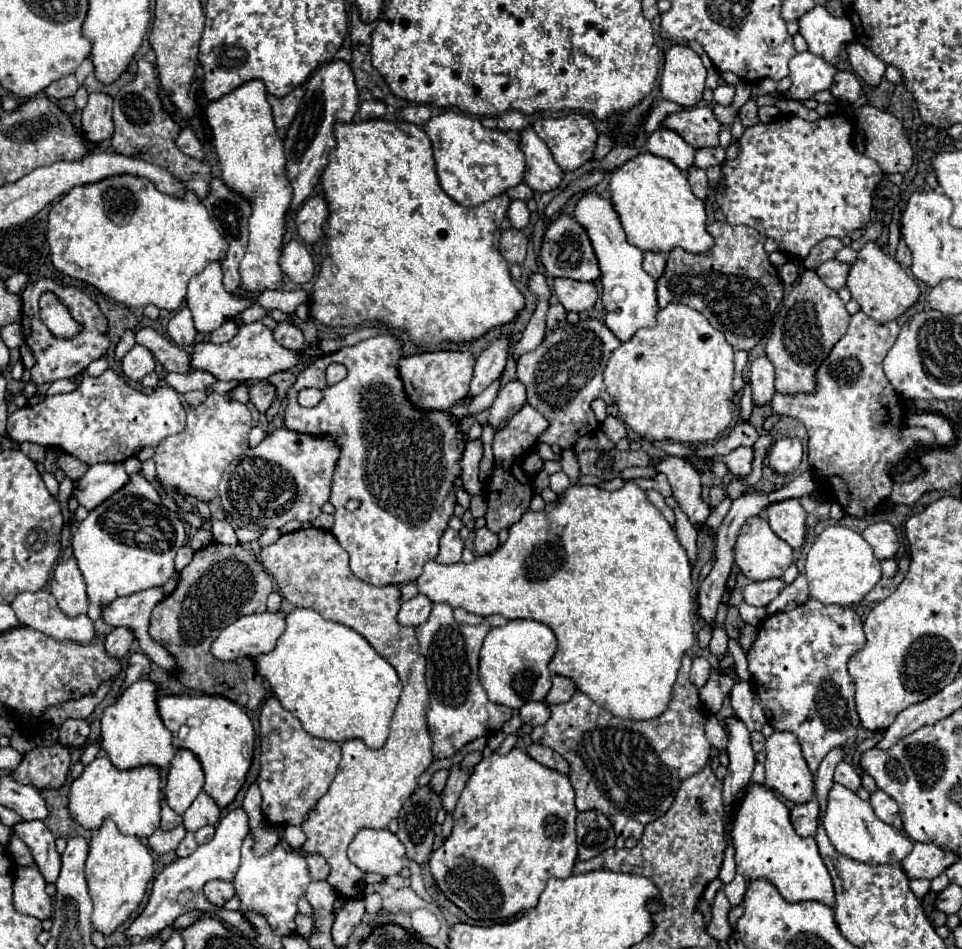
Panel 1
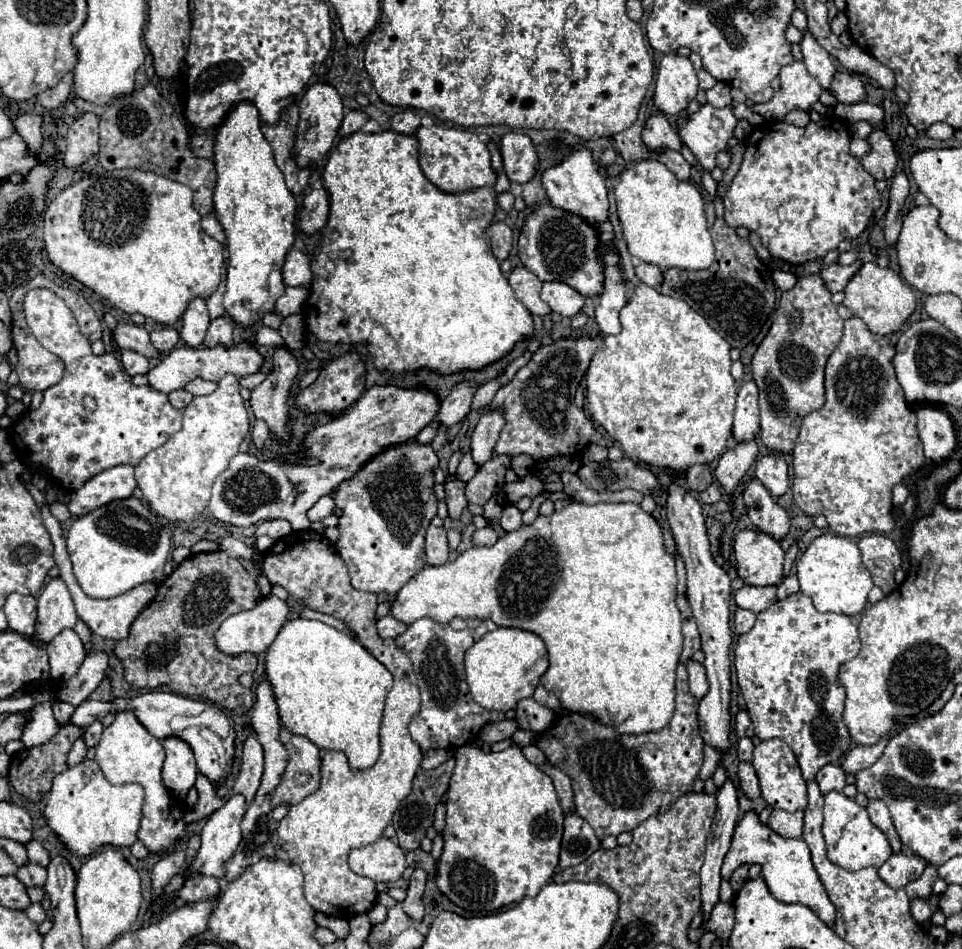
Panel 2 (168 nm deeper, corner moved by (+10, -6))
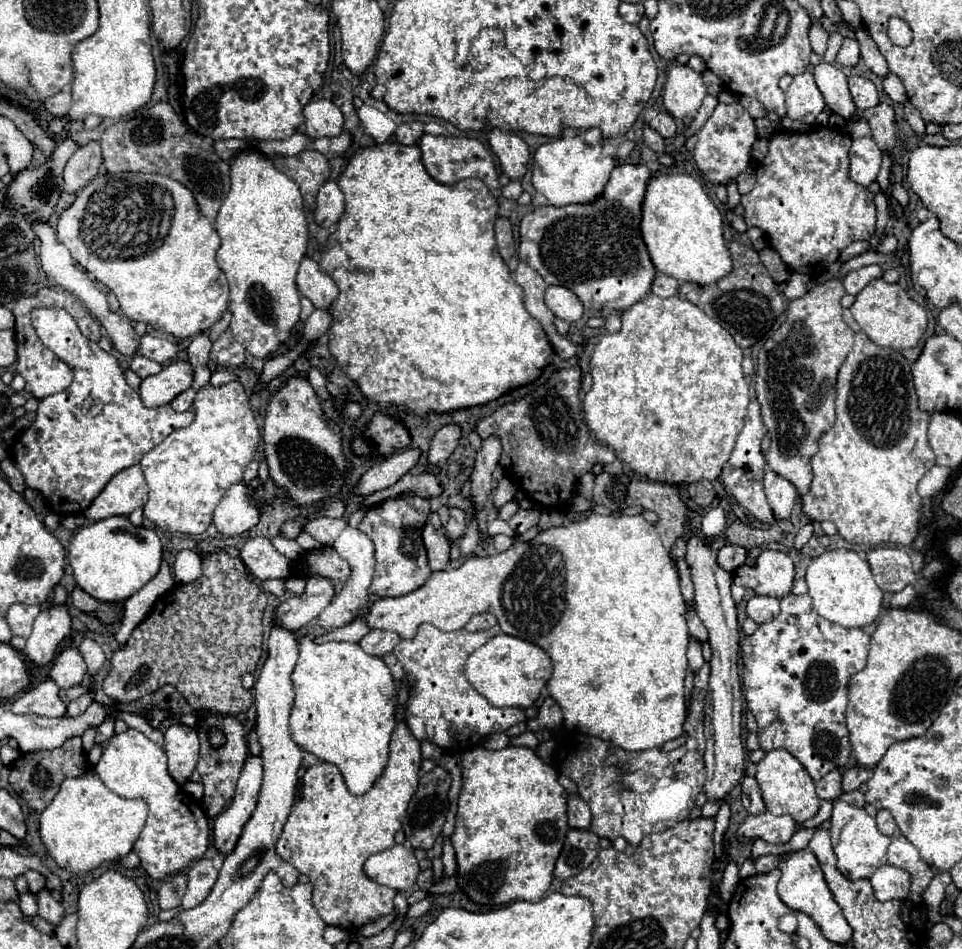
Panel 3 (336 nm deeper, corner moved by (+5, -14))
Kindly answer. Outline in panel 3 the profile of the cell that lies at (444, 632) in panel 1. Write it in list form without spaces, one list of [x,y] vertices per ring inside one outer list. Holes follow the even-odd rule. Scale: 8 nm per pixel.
[[[422,624],[412,640],[402,640],[398,648],[394,648],[394,656],[402,662],[406,678],[412,682],[406,702],[406,724],[416,740],[432,740],[434,744],[448,748],[454,734],[464,728],[480,736],[488,736],[494,732],[506,732],[518,722],[526,722],[522,708],[490,706],[488,700],[480,696],[464,678],[464,664],[468,656],[496,634],[500,634],[500,626],[480,632],[440,632],[432,624]]]

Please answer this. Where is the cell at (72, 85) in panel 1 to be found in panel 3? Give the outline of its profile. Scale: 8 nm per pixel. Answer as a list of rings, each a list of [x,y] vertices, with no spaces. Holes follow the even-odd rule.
[[[62,90],[50,98],[44,100],[44,108],[52,114],[52,116],[58,116],[58,118],[64,118],[70,110],[70,104],[72,104],[72,96],[68,90]]]

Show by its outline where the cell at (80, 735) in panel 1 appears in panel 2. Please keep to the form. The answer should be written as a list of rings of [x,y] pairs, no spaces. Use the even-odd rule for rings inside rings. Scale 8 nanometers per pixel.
[[[55,702],[53,704],[53,712],[55,712],[55,720],[59,726],[67,726],[71,722],[71,716],[75,712],[75,706],[67,704],[67,702]]]

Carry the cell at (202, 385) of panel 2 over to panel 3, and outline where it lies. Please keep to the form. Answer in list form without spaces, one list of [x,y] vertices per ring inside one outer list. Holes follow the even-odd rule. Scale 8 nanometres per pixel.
[[[200,334],[196,336],[190,346],[188,346],[188,362],[194,370],[194,380],[192,380],[192,388],[198,390],[202,386],[208,384],[210,380],[210,368],[208,368],[208,354],[210,354],[210,348],[212,348],[212,342],[206,334]]]

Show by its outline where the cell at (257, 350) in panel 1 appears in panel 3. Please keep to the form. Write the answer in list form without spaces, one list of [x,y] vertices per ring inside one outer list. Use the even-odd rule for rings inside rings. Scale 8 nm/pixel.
[[[174,360],[160,374],[148,376],[140,384],[140,398],[148,408],[158,408],[170,404],[174,396],[190,388],[194,372],[188,362]]]

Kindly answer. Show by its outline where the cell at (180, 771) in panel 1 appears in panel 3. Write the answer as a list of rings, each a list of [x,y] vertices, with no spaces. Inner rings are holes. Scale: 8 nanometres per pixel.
[[[170,724],[164,732],[164,752],[168,754],[168,770],[172,778],[182,784],[190,778],[198,762],[198,736],[196,730],[186,724]]]

